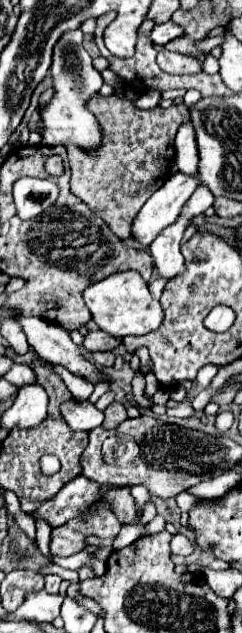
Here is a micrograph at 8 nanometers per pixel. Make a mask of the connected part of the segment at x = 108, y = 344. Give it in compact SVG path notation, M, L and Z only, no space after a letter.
M95 330L95 332L87 332L83 336L83 348L89 352L95 350L115 350L121 344L119 338L113 338L109 334L105 334L103 330Z

